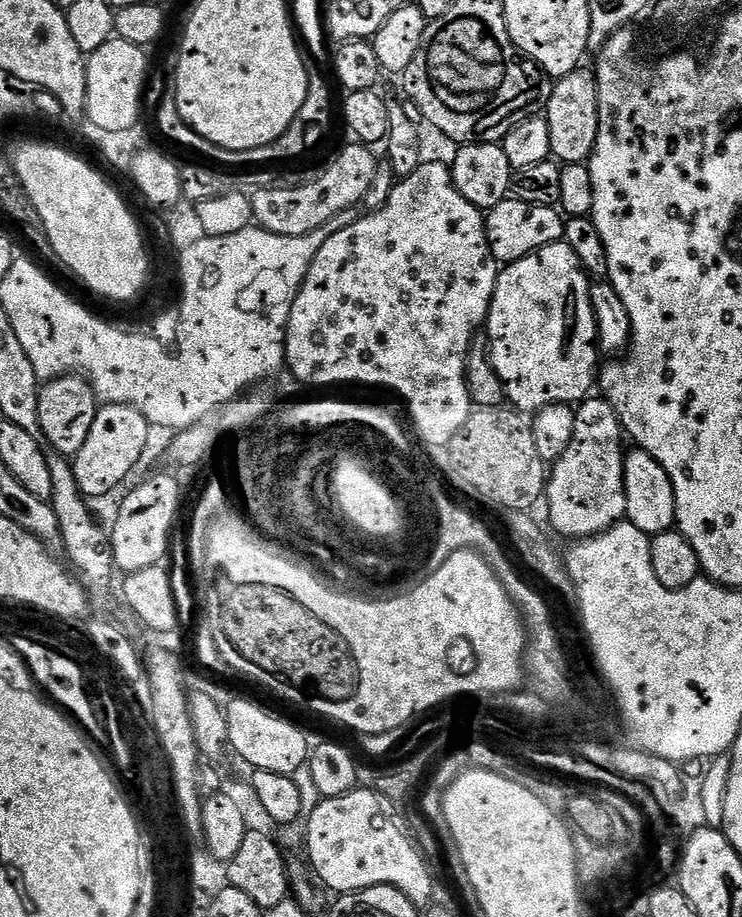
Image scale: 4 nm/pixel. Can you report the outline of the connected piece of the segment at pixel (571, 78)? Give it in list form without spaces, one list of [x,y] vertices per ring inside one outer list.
[[[578,67],[553,83],[546,119],[550,126],[550,150],[561,165],[582,164],[591,158],[598,138],[598,82],[591,67]]]

